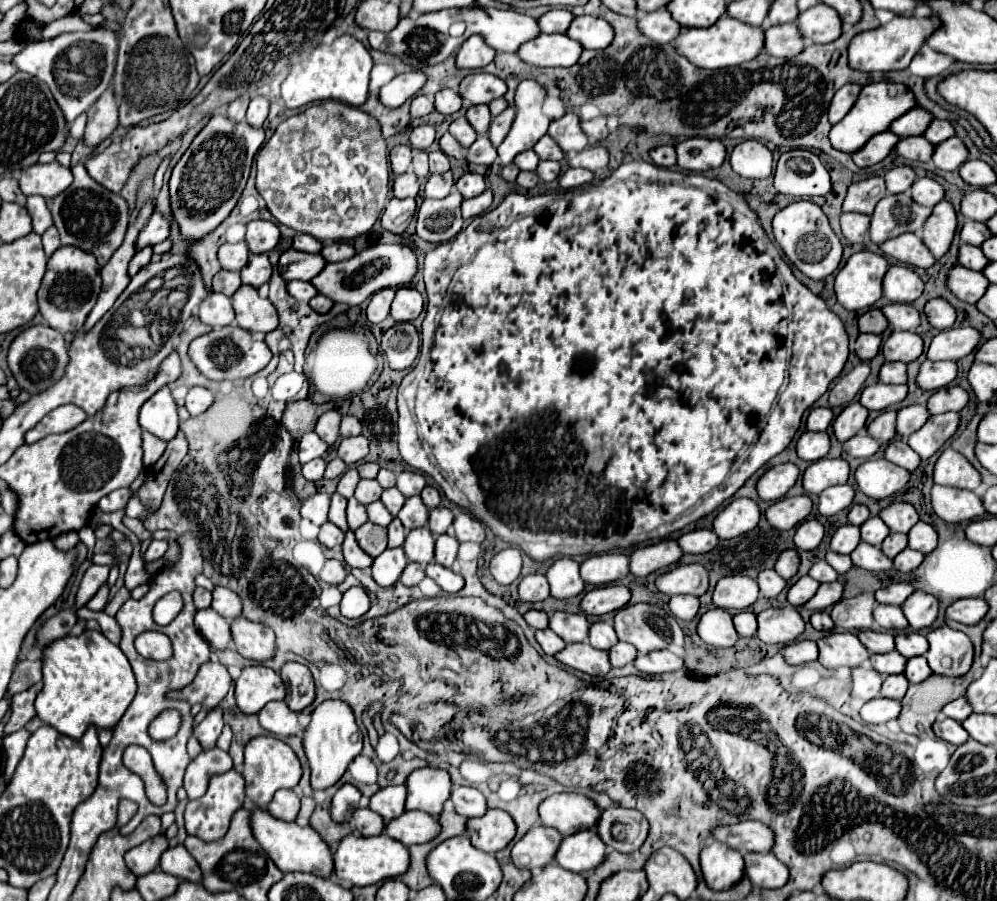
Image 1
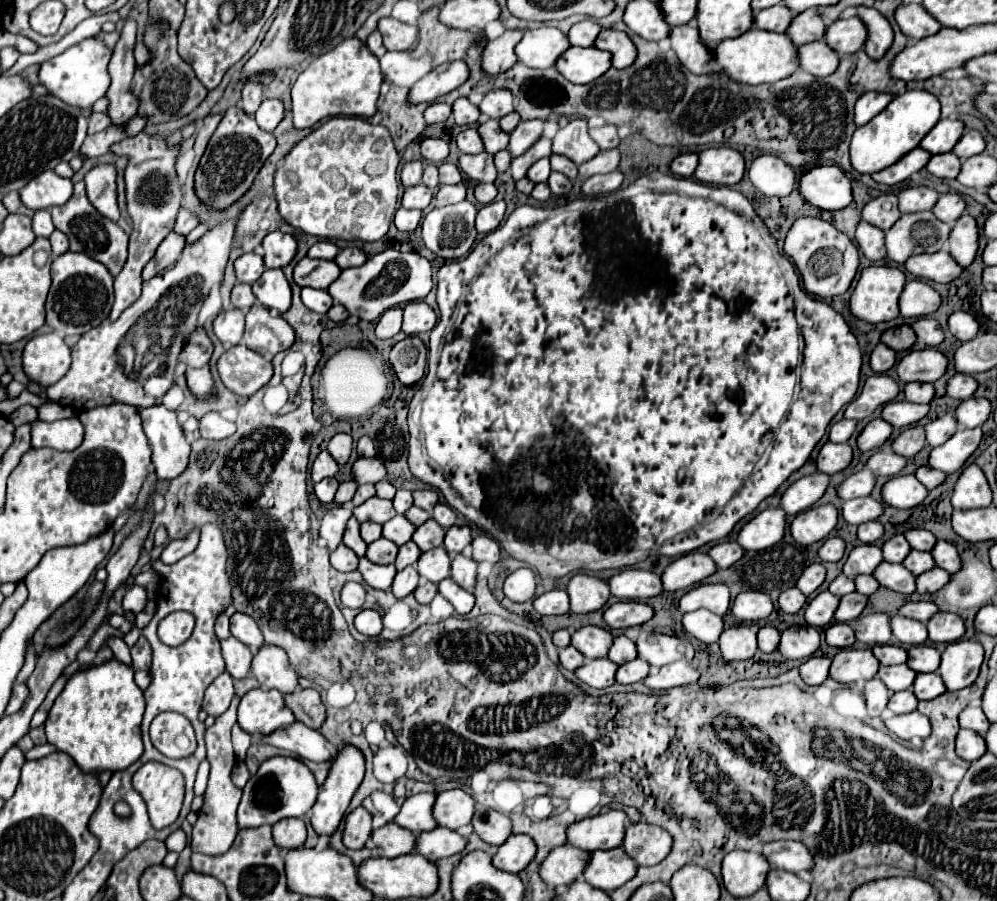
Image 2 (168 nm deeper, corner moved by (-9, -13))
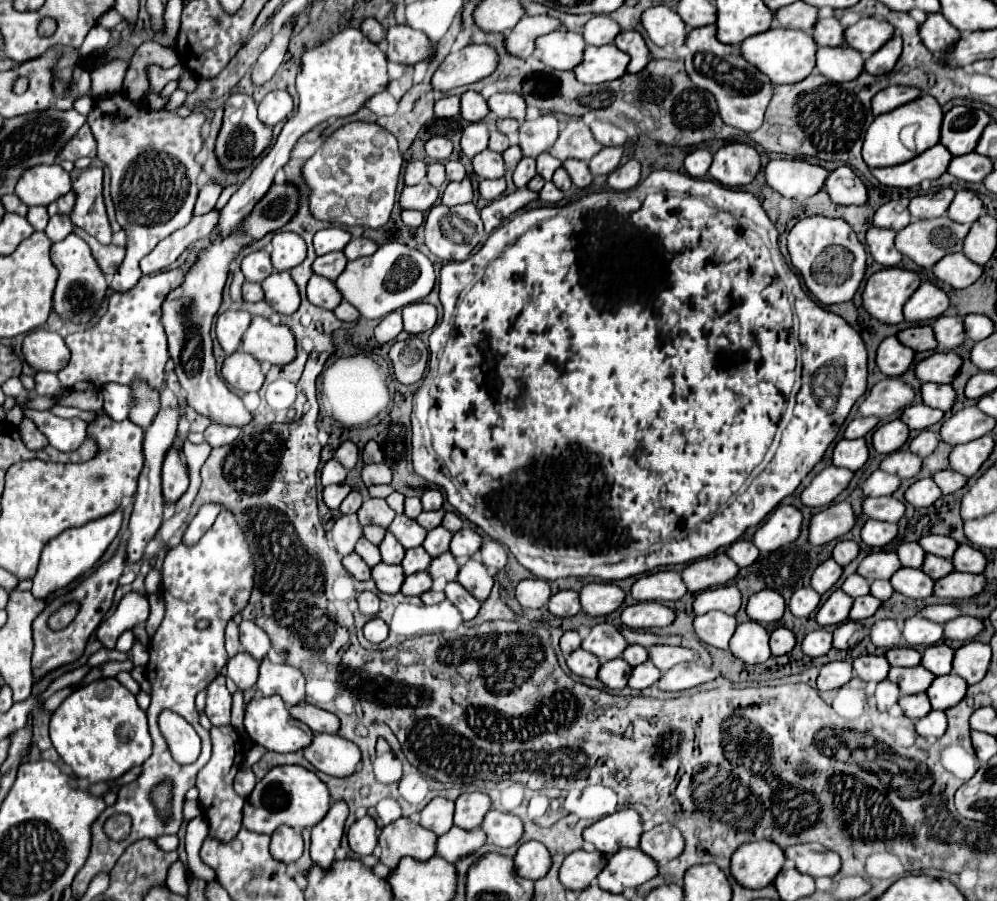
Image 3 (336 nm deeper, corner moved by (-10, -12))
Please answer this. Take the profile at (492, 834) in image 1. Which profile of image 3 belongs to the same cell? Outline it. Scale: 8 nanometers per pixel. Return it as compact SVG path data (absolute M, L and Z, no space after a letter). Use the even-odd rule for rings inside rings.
M528 841L518 847L518 853L514 857L516 873L524 879L542 879L550 869L550 853L548 849L538 841Z

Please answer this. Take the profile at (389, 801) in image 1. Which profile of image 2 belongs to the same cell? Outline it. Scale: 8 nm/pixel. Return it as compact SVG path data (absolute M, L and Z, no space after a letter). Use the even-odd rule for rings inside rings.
M413 794L409 796L399 814L393 818L393 822L401 824L401 828L407 828L411 832L425 832L425 830L431 830L435 828L435 820L431 816L431 806L433 806L433 800L435 800L435 794Z

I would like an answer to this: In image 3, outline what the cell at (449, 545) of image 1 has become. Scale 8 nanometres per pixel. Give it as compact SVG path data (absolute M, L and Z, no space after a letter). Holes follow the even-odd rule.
M470 559L464 567L460 567L458 583L466 591L470 591L482 603L490 595L490 591L492 591L494 577L488 573L488 569L486 569L484 563L480 563L476 559Z

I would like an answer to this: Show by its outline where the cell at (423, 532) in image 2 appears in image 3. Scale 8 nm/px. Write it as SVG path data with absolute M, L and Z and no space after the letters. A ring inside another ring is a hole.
M436 527L428 533L426 541L424 541L424 549L432 555L432 557L438 557L442 553L446 553L450 549L450 539L452 539L452 533L446 531L444 527Z

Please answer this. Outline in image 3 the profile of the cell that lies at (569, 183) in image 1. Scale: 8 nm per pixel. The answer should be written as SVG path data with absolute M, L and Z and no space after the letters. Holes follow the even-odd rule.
M630 159L628 163L620 165L616 171L612 171L608 175L608 185L612 189L616 189L616 191L628 191L628 189L638 185L638 181L640 181L640 169L642 169L640 161Z

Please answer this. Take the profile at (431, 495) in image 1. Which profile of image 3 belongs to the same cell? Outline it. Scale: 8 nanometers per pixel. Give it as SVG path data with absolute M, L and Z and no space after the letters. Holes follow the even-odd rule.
M446 513L444 521L442 521L442 527L446 527L452 533L456 533L456 531L460 531L464 527L464 523L462 523L462 519L456 513Z

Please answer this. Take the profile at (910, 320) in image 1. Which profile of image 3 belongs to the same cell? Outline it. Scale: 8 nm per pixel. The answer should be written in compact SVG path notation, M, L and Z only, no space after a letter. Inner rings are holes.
M938 317L934 321L932 329L934 329L940 349L956 349L966 339L962 321L958 321L956 317Z

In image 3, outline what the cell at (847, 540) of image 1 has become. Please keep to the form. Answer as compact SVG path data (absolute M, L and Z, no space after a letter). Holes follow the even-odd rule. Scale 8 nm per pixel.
M874 551L860 563L858 573L868 581L890 579L890 575L894 575L894 571L898 571L900 567L900 559L894 551Z

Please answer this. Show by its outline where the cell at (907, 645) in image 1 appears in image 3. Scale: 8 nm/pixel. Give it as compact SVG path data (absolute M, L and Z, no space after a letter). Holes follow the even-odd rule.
M938 643L924 651L922 665L938 677L938 675L948 675L952 671L952 659L954 659L954 649L948 647L946 643Z

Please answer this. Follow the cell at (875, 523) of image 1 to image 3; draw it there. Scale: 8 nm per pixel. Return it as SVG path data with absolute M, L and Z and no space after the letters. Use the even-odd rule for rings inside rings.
M902 543L898 547L898 557L902 561L904 567L914 567L914 569L922 569L926 551L922 551L922 547L918 543Z

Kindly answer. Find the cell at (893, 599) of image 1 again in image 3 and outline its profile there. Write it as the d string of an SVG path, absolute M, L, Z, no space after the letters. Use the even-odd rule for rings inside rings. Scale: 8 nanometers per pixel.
M942 603L942 605L928 605L928 607L924 607L920 611L920 615L930 619L930 621L934 621L934 623L944 625L950 619L956 619L958 615L962 615L962 611L958 611L958 607L954 607L954 605L944 605Z

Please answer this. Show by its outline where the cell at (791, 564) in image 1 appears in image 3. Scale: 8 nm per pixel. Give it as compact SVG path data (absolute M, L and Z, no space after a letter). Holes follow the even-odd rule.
M828 559L828 561L824 561L822 565L816 567L810 585L822 595L822 593L826 593L828 589L832 589L836 585L836 581L842 577L842 571L844 569L834 559Z

